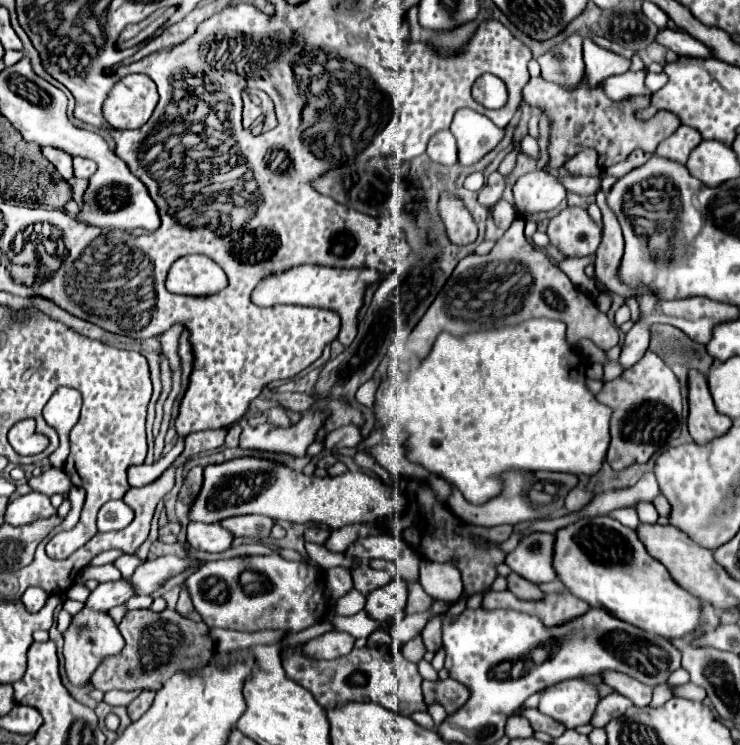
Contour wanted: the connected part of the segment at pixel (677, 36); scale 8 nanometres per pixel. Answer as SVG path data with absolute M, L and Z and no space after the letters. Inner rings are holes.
M660 30L660 36L656 38L658 44L674 50L678 56L698 56L698 58L714 58L712 48L690 36L688 32L678 32L678 30Z

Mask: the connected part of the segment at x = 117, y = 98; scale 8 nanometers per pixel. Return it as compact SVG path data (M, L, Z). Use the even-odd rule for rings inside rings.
M128 74L110 90L104 102L104 118L112 128L140 128L152 116L156 104L156 84L146 74Z

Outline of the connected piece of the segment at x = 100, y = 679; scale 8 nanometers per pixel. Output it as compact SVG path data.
M128 610L118 624L126 646L112 666L100 666L92 676L92 686L100 692L108 690L158 690L176 670L202 666L214 652L210 628L204 622L192 622L176 610Z

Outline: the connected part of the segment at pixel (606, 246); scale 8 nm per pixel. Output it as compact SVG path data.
M604 192L596 194L596 204L602 210L602 220L604 220L604 232L602 232L602 244L596 252L596 278L608 288L612 294L620 294L622 298L632 298L634 290L620 280L620 260L624 254L624 238L620 224L614 216L614 212L606 204Z

